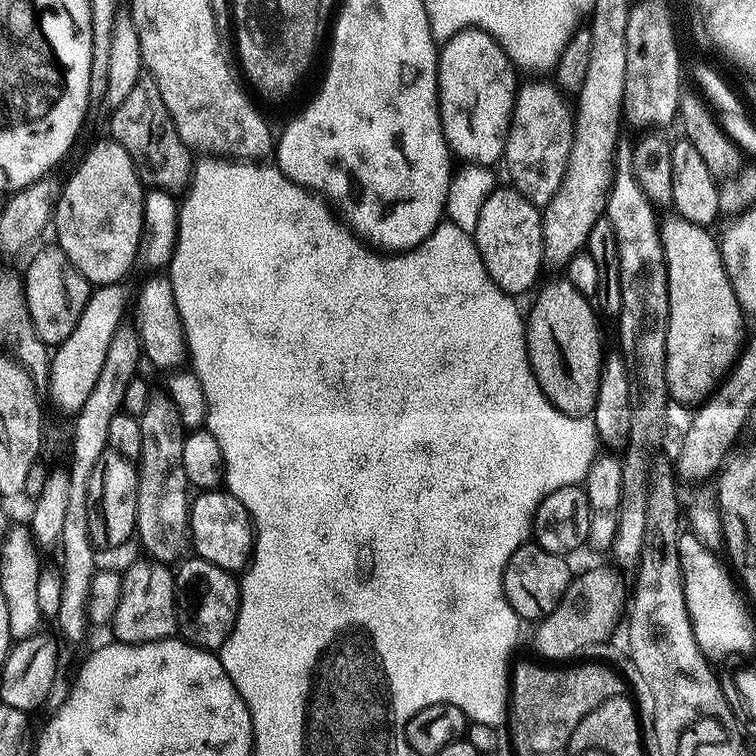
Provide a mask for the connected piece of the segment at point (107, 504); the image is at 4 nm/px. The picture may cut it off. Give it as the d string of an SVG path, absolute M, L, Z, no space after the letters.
M105 450L92 471L88 483L88 513L90 514L90 538L97 550L116 548L133 539L136 530L138 506L137 465L121 452Z

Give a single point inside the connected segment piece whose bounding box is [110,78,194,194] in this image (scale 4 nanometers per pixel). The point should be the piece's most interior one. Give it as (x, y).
(142, 125)

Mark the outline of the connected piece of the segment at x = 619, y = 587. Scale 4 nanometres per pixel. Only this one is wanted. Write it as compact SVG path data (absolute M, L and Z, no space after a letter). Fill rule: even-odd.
M592 568L577 575L566 594L550 615L535 625L537 657L548 662L576 662L588 658L599 644L612 636L616 622L621 621L620 606L624 602L624 586L608 568Z

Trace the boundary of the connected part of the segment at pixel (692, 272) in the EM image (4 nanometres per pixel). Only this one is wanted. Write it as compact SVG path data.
M669 215L669 220L659 221L661 246L664 248L665 270L668 275L669 320L666 330L665 378L668 394L673 401L688 404L691 400L700 402L717 385L720 368L727 369L733 363L740 340L740 316L742 309L732 289L730 278L724 269L717 237L712 236L703 224L683 220L681 216Z

